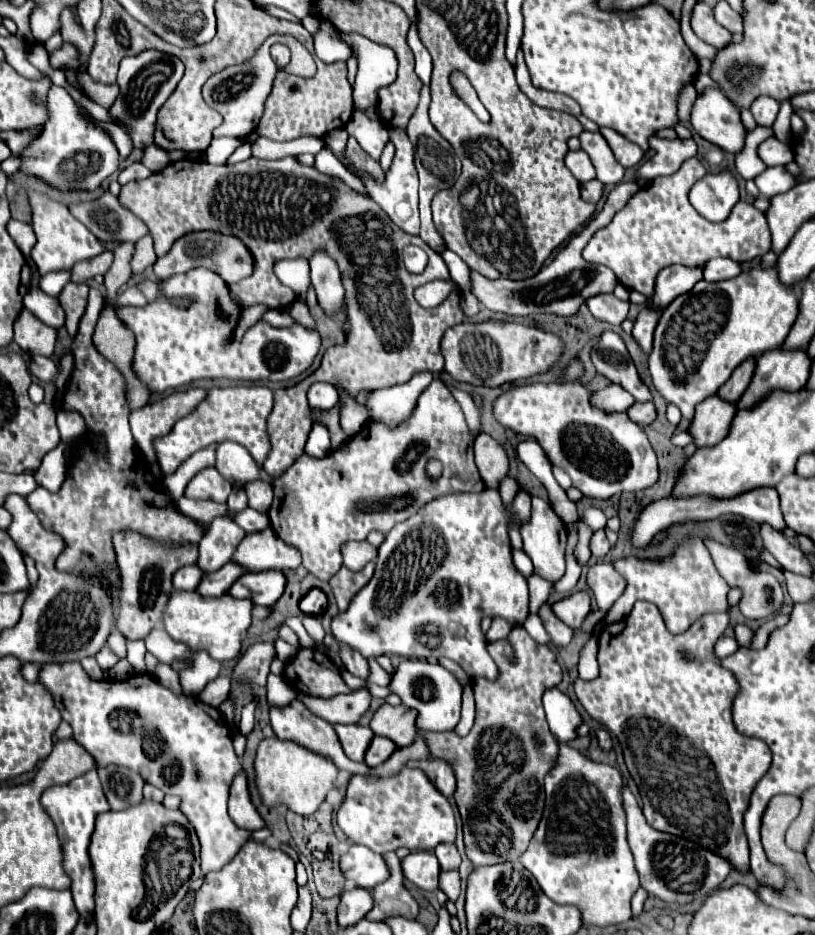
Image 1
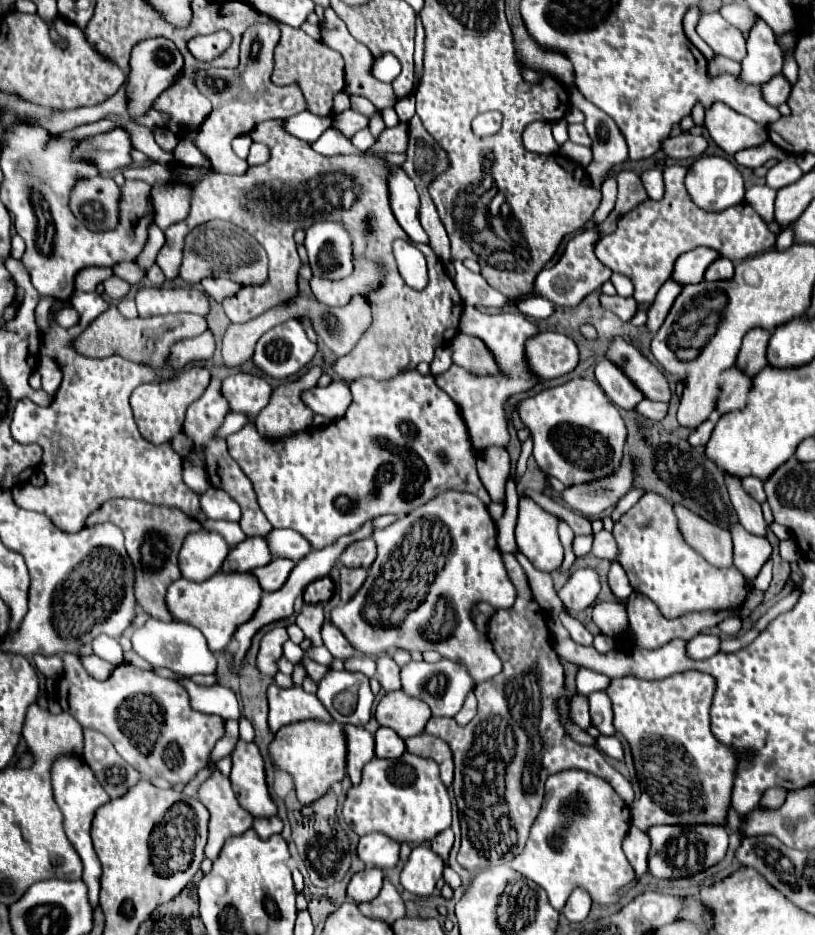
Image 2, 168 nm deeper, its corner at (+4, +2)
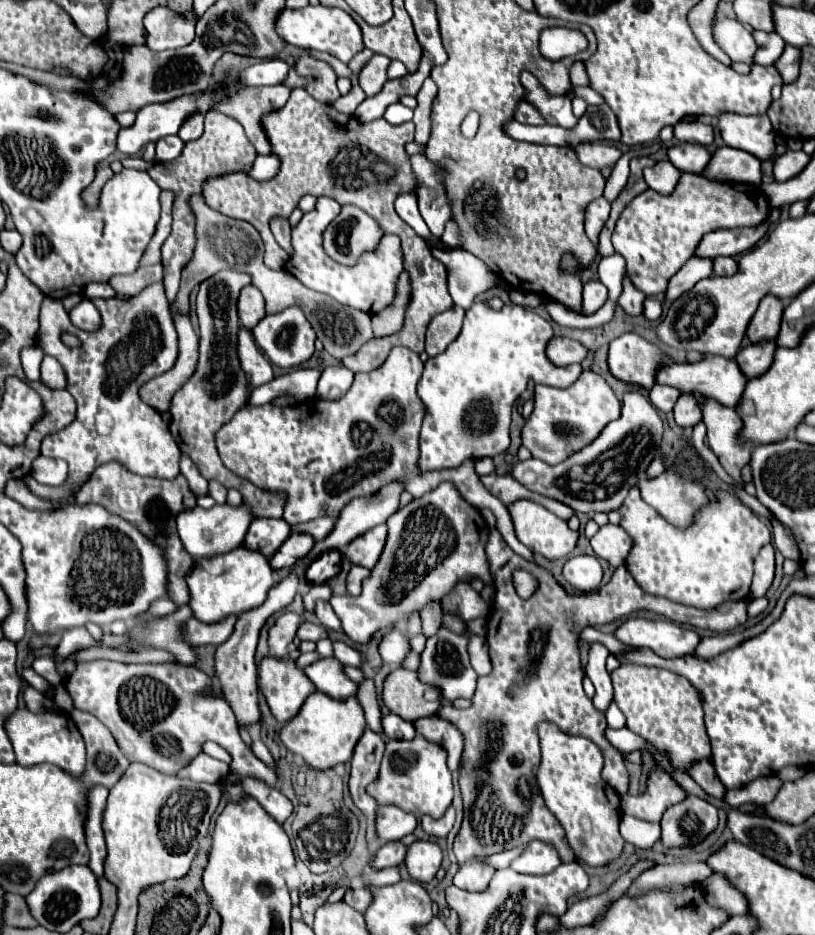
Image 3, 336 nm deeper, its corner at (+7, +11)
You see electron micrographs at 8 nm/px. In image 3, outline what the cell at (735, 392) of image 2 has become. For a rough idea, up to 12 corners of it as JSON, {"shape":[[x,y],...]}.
{"shape":[[775,341],[749,345],[735,359],[747,379],[771,367]]}

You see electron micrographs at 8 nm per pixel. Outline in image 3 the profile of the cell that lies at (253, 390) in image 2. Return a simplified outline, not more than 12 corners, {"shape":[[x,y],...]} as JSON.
{"shape":[[249,329],[239,331],[247,389],[269,383],[273,369]]}

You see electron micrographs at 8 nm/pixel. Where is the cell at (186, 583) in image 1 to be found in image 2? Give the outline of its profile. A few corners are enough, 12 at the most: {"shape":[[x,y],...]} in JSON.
{"shape":[[190,532],[182,576],[202,582],[222,568],[230,546],[218,532]]}

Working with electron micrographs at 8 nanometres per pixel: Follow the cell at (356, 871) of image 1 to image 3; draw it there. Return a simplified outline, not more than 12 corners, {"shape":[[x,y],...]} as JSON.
{"shape":[[379,807],[375,829],[383,843],[413,833],[417,817]]}

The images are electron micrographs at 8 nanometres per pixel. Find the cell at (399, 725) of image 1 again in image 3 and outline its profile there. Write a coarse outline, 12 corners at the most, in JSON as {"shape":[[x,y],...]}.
{"shape":[[393,669],[383,705],[415,721],[431,717],[439,701],[423,697],[427,685],[415,671]]}

